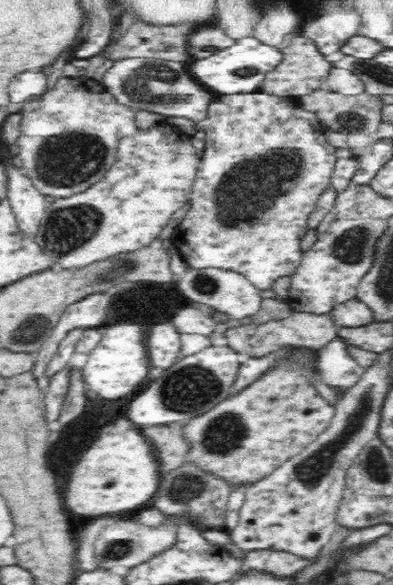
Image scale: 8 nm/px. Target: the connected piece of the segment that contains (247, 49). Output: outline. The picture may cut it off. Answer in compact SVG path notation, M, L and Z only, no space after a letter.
M252 36L249 38L241 38L239 42L235 42L235 46L231 48L225 48L225 50L216 50L205 58L198 58L193 62L189 62L191 66L188 67L188 72L192 78L205 90L209 91L212 95L216 94L229 94L225 92L225 74L235 74L235 72L241 72L245 70L247 74L265 74L269 70L273 70L279 60L281 60L281 54L279 54L278 47L263 46L260 42L257 42Z

